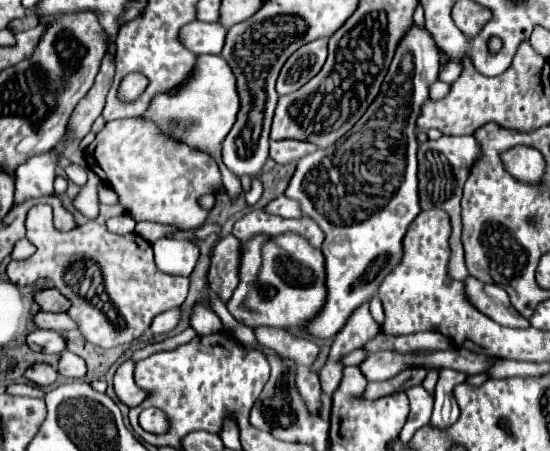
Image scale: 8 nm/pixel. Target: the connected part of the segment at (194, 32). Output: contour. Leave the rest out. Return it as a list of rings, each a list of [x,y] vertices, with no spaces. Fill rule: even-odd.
[[[195,20],[181,30],[183,44],[195,54],[219,54],[223,50],[225,36],[227,28],[223,28],[219,22],[207,24]]]

